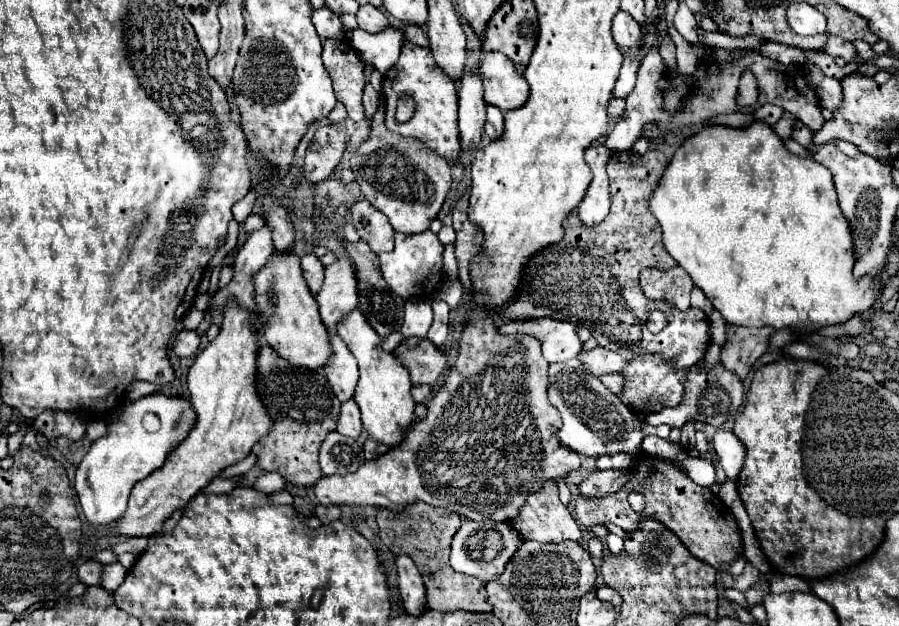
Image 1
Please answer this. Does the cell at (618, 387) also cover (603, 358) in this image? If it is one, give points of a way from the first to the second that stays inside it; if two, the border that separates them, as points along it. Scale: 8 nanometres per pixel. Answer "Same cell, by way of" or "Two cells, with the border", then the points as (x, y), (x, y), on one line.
Two cells, with the border (600, 377), (603, 377), (603, 375), (609, 373), (621, 372)

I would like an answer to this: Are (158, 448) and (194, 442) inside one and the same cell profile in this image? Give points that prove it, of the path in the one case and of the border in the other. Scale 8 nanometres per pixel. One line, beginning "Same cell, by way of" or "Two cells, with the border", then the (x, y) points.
Two cells, with the border (150, 475), (154, 470), (160, 469), (164, 465), (170, 452), (188, 435), (193, 426), (193, 421), (195, 421), (195, 415)

